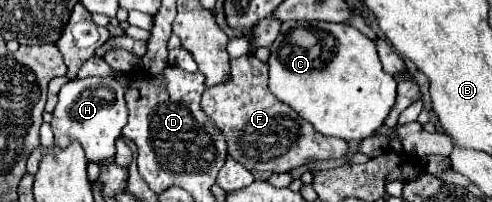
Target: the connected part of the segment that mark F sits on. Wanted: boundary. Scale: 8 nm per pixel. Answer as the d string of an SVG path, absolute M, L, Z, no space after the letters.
M252 53L230 59L230 77L202 93L202 111L220 127L228 143L228 155L250 171L288 173L308 161L340 159L348 153L348 143L318 135L294 109L280 103L268 91L268 65Z

